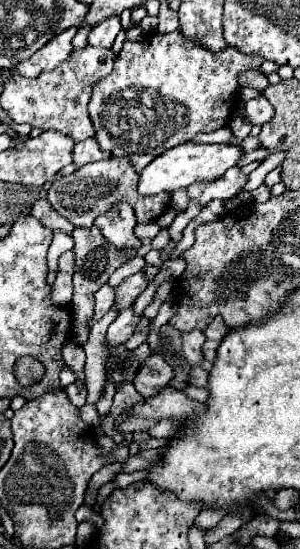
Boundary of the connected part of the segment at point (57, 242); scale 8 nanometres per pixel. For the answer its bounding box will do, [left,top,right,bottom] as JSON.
[49,232,73,270]

